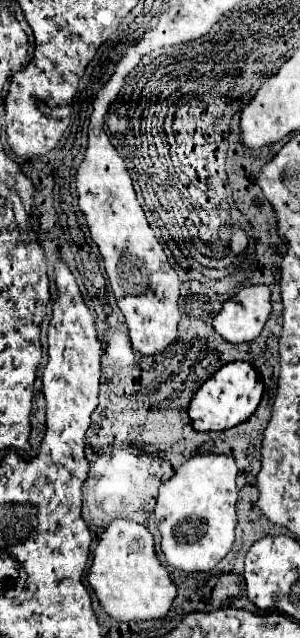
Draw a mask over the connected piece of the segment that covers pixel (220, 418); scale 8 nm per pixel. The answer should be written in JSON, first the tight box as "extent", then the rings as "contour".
{"extent":[189,361,263,431],"contour":[[[233,361],[223,365],[213,377],[209,377],[195,393],[189,405],[191,425],[197,431],[223,431],[247,421],[263,397],[263,381],[259,371],[249,361]]]}

